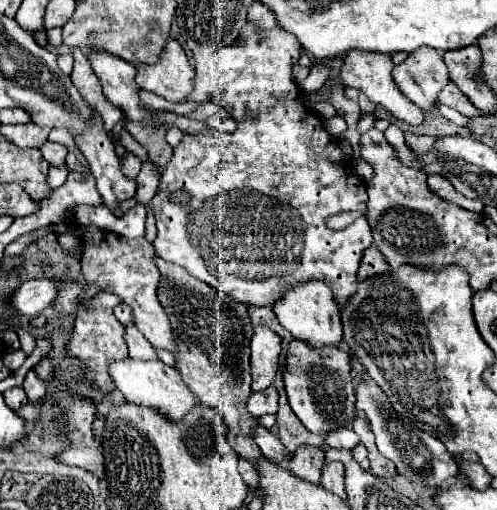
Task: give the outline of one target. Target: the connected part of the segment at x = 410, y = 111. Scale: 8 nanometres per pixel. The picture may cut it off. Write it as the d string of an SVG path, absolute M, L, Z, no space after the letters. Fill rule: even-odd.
M350 50L344 58L344 66L340 72L342 84L356 88L360 92L364 92L374 104L382 104L386 110L390 110L398 120L404 120L412 126L420 124L424 120L422 110L416 104L410 104L410 100L402 98L402 92L398 92L398 88L394 88L394 80L390 80L390 72L392 72L394 64L390 54L382 54L382 52L366 52L366 50Z

